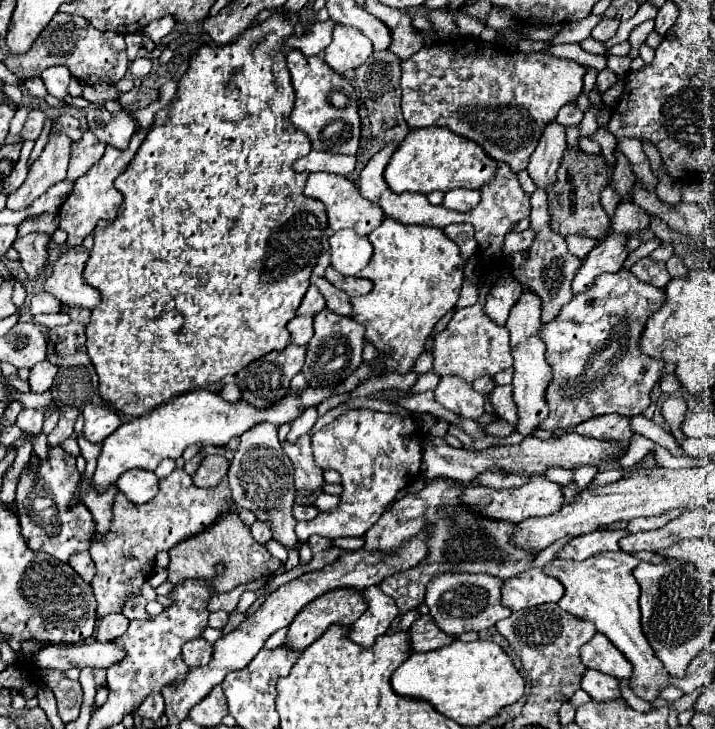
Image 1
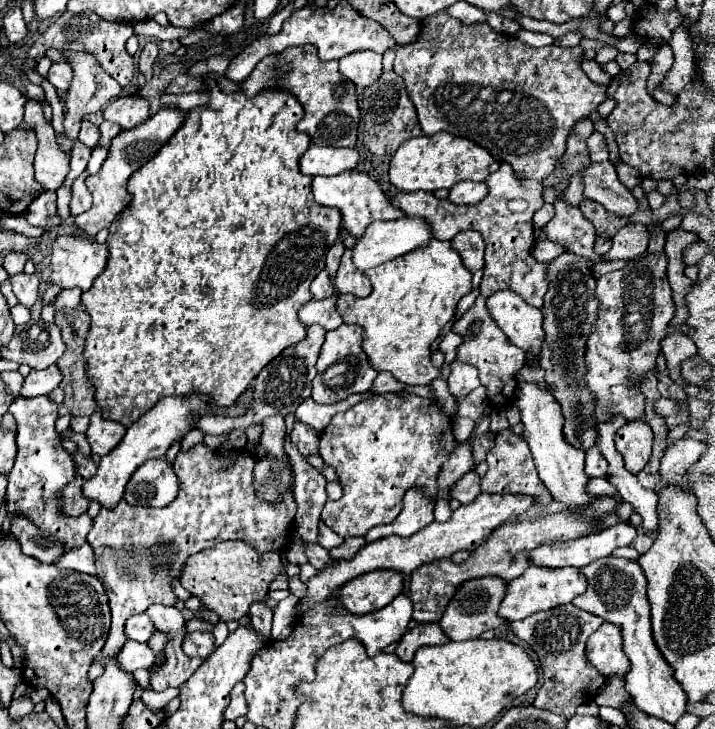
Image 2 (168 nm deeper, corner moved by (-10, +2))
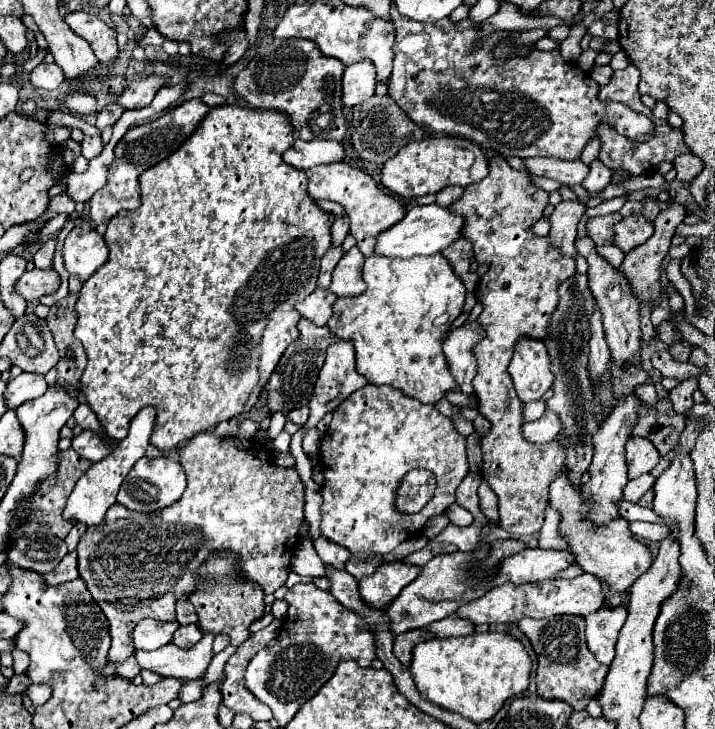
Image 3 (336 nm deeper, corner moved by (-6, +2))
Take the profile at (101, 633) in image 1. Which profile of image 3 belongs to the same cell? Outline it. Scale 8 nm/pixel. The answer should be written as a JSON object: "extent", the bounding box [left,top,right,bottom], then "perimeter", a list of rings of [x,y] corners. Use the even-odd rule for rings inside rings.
{"extent":[134,620,180,650],"perimeter":[[[144,620],[134,628],[134,646],[138,650],[158,650],[170,644],[174,632],[180,627],[178,622],[160,622],[160,620]]]}

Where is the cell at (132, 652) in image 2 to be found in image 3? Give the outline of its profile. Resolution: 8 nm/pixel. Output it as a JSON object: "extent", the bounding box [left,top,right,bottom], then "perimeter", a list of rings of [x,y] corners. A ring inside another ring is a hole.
{"extent":[136,634,212,680],"perimeter":[[[204,634],[192,650],[180,650],[178,646],[162,646],[160,650],[144,652],[136,650],[136,660],[142,668],[148,668],[160,676],[172,676],[180,680],[204,678],[208,664],[212,662],[212,634]]]}

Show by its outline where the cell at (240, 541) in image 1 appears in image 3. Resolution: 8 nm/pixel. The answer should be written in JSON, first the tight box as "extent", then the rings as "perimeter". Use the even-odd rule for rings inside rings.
{"extent":[188,554,264,646],"perimeter":[[[216,554],[208,558],[208,562],[200,566],[198,588],[188,600],[196,608],[198,626],[202,632],[214,636],[226,634],[230,636],[232,646],[240,646],[250,638],[250,624],[264,616],[264,592],[260,586],[248,586],[248,582],[232,582],[232,578],[228,578],[228,566],[232,566],[228,558],[216,558]]]}

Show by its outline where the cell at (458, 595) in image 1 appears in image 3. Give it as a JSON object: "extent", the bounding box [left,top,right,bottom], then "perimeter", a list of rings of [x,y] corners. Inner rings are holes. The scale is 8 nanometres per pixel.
{"extent":[428,616,474,638],"perimeter":[[[448,616],[448,618],[442,618],[438,622],[432,622],[428,626],[428,630],[434,636],[440,636],[440,638],[446,638],[446,636],[466,636],[466,634],[474,632],[474,624],[472,622],[464,622],[462,618],[456,618],[456,616]]]}

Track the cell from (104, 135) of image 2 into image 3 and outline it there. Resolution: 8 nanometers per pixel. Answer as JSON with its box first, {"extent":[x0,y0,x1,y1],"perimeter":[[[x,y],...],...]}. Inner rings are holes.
{"extent":[96,102,124,130],"perimeter":[[[116,102],[104,106],[104,110],[98,114],[98,122],[96,122],[98,130],[102,130],[102,128],[108,126],[108,124],[114,124],[114,122],[122,116],[122,112],[124,112],[124,108],[122,108],[120,104],[116,104]]]}

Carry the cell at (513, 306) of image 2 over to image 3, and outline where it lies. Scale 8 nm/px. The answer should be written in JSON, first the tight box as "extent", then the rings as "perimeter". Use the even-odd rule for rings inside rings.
{"extent":[508,338,554,402],"perimeter":[[[530,338],[518,342],[508,372],[522,402],[540,400],[552,388],[554,382],[546,346]]]}

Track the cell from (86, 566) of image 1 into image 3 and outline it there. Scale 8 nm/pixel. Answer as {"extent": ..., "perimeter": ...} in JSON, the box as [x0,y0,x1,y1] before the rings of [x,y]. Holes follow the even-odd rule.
{"extent":[42,552,78,586],"perimeter":[[[70,552],[64,556],[64,560],[60,562],[60,566],[56,566],[56,570],[48,572],[42,576],[46,584],[50,586],[58,586],[58,584],[64,584],[68,580],[74,580],[78,578],[78,570],[76,570],[76,552]]]}

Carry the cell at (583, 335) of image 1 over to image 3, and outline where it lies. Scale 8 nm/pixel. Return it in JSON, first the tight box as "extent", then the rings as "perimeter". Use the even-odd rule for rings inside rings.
{"extent":[620,200,686,304],"perimeter":[[[670,200],[668,208],[662,210],[662,212],[656,216],[656,220],[654,220],[654,226],[656,226],[654,234],[652,234],[644,244],[636,246],[634,250],[630,250],[630,252],[626,254],[626,258],[624,258],[624,262],[622,262],[622,266],[620,266],[620,272],[628,278],[628,282],[630,282],[632,290],[634,290],[634,296],[636,296],[636,298],[640,298],[640,300],[644,298],[644,300],[648,300],[650,304],[658,304],[658,300],[660,300],[660,292],[658,292],[658,288],[660,288],[660,264],[662,264],[662,258],[668,254],[670,238],[674,236],[676,226],[684,220],[684,216],[686,216],[684,206],[682,206],[680,202]]]}

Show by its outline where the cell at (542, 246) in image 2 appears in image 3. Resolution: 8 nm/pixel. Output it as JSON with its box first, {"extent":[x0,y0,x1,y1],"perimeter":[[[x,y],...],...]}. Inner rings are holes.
{"extent":[550,202,588,274],"perimeter":[[[560,202],[552,216],[550,216],[550,222],[552,222],[552,230],[550,230],[550,242],[554,246],[558,246],[564,254],[576,258],[576,264],[578,264],[578,272],[580,274],[586,274],[588,270],[588,262],[578,256],[576,252],[576,246],[574,246],[574,240],[576,240],[576,226],[580,222],[584,214],[584,204],[580,202]]]}

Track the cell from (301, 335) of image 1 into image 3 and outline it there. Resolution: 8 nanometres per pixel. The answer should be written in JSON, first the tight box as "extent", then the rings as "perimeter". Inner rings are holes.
{"extent":[296,288,336,326],"perimeter":[[[316,288],[304,302],[296,304],[296,310],[300,316],[308,318],[316,326],[326,326],[326,322],[332,316],[332,304],[336,302],[336,294],[332,294],[326,288]]]}

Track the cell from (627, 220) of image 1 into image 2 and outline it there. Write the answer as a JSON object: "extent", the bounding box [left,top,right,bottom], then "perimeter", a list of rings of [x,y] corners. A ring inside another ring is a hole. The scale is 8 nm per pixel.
{"extent":[584,162,638,216],"perimeter":[[[596,162],[586,168],[584,196],[600,202],[608,212],[618,216],[632,216],[638,210],[636,198],[620,184],[612,162]]]}

